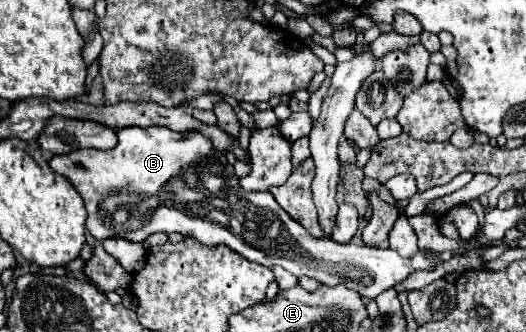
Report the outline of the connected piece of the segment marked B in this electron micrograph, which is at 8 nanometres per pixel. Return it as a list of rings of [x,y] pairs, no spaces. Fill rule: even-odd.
[[[125,127],[119,129],[119,141],[109,151],[97,149],[79,149],[69,155],[55,155],[49,161],[51,169],[67,177],[77,193],[83,197],[87,207],[87,231],[97,239],[127,239],[133,243],[145,241],[151,233],[181,233],[183,237],[193,237],[207,247],[225,245],[241,257],[261,263],[265,267],[279,265],[295,277],[307,275],[317,279],[323,285],[345,285],[349,289],[359,291],[367,299],[379,297],[385,289],[403,283],[413,271],[433,271],[439,263],[449,261],[453,257],[451,251],[433,253],[419,249],[413,257],[399,257],[393,249],[379,249],[369,245],[353,245],[353,243],[337,243],[333,239],[315,239],[311,237],[297,221],[293,221],[275,197],[269,191],[245,191],[239,185],[239,177],[233,171],[233,165],[227,163],[223,151],[217,151],[209,137],[199,131],[177,133],[165,127]],[[215,163],[215,191],[205,187],[207,173]]]

